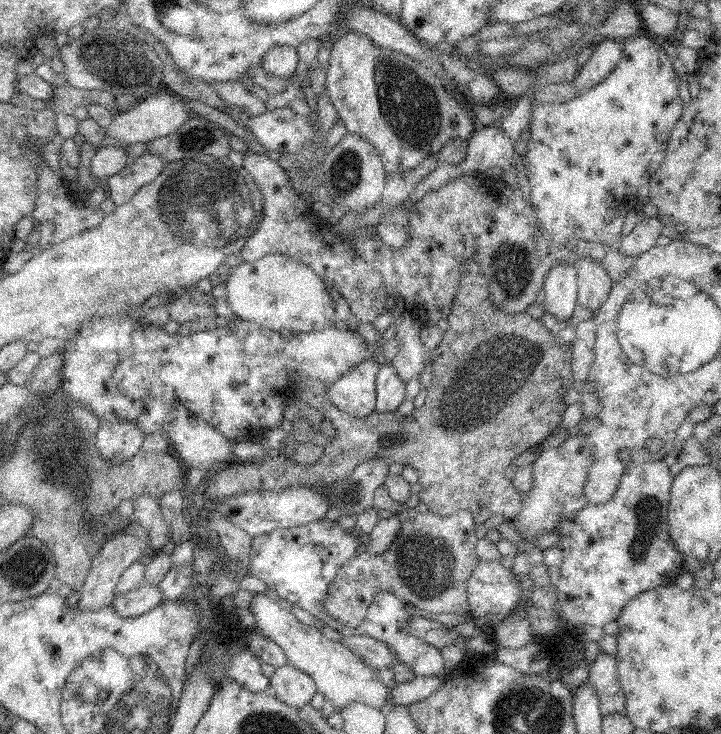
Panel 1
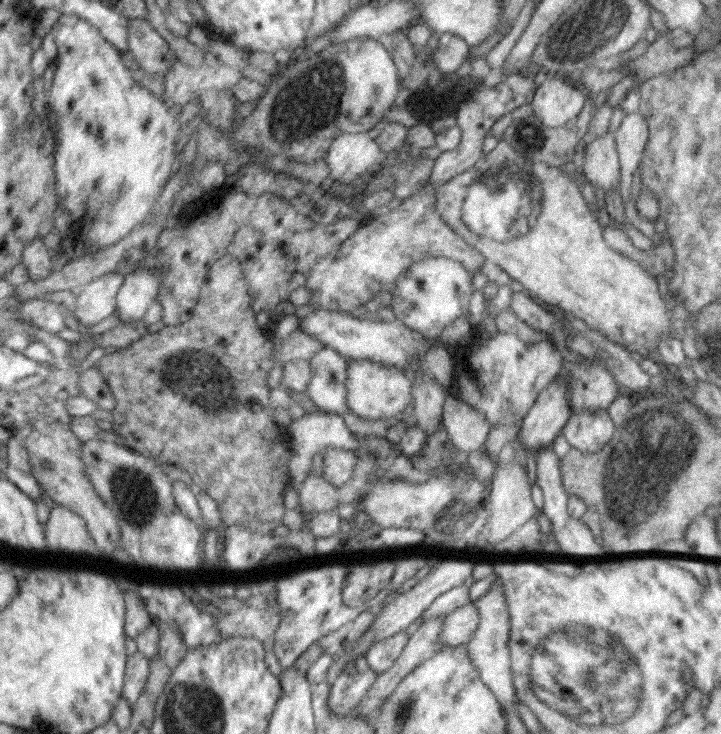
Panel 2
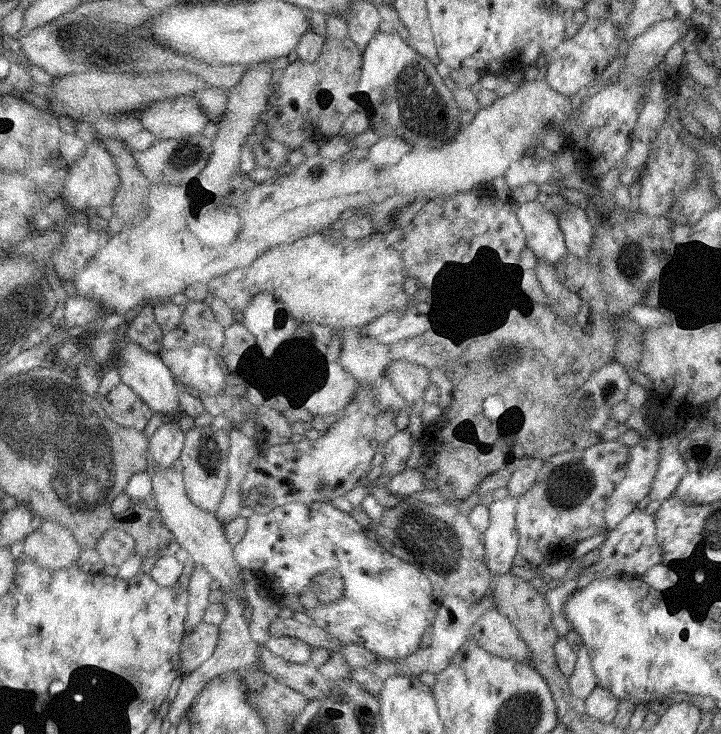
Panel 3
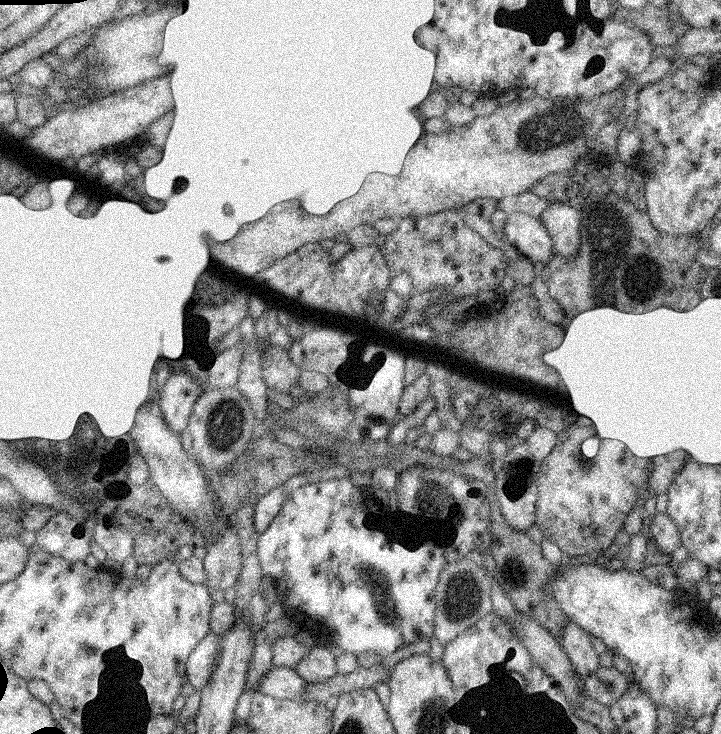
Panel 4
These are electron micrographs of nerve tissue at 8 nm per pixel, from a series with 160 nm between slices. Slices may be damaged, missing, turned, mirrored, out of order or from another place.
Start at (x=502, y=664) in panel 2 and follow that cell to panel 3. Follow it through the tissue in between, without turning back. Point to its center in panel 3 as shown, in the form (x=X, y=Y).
(x=199, y=583)

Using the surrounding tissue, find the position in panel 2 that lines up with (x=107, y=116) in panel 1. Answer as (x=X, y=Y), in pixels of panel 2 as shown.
(x=598, y=87)

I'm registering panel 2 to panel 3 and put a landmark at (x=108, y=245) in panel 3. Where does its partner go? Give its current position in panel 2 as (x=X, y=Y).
(x=605, y=253)

